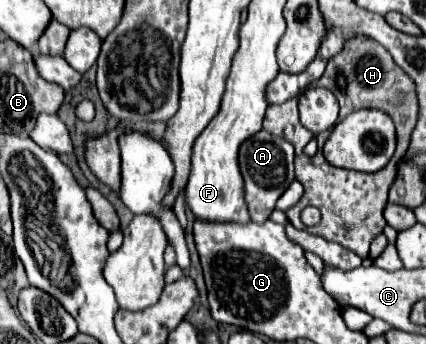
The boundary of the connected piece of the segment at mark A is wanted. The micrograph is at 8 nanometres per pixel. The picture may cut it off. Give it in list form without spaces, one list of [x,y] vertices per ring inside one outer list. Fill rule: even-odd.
[[[260,130],[240,144],[238,164],[244,178],[244,200],[248,206],[248,214],[252,220],[264,222],[274,210],[276,200],[294,182],[294,146],[280,136]]]

